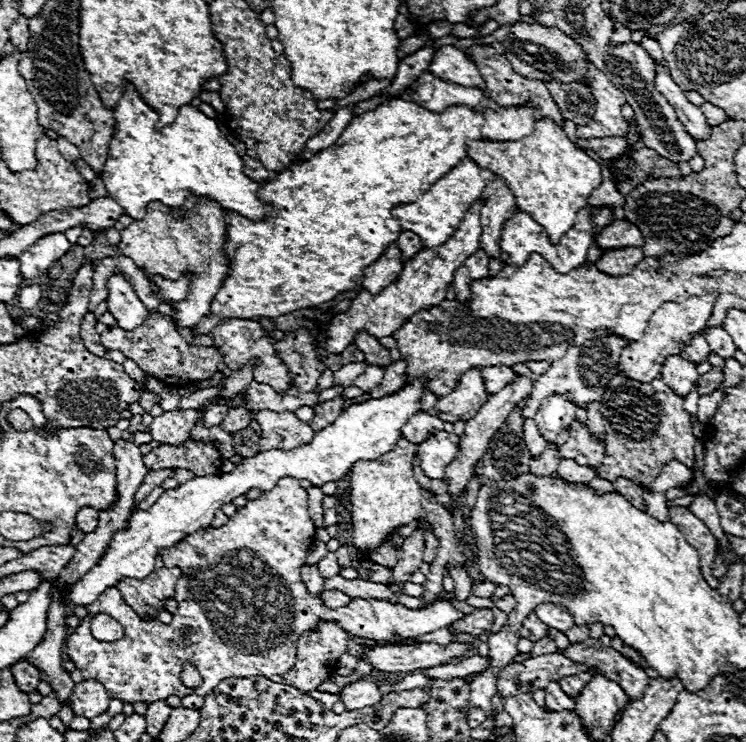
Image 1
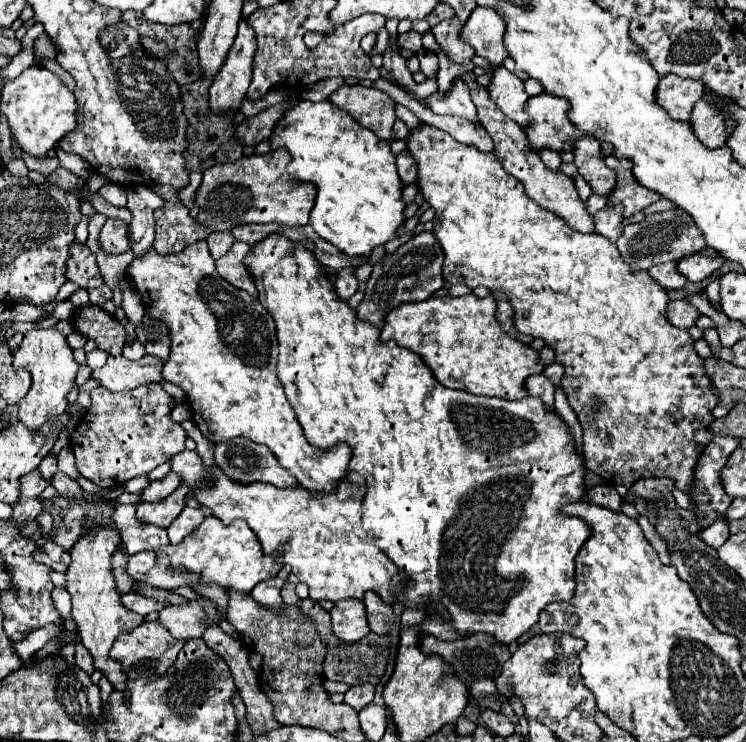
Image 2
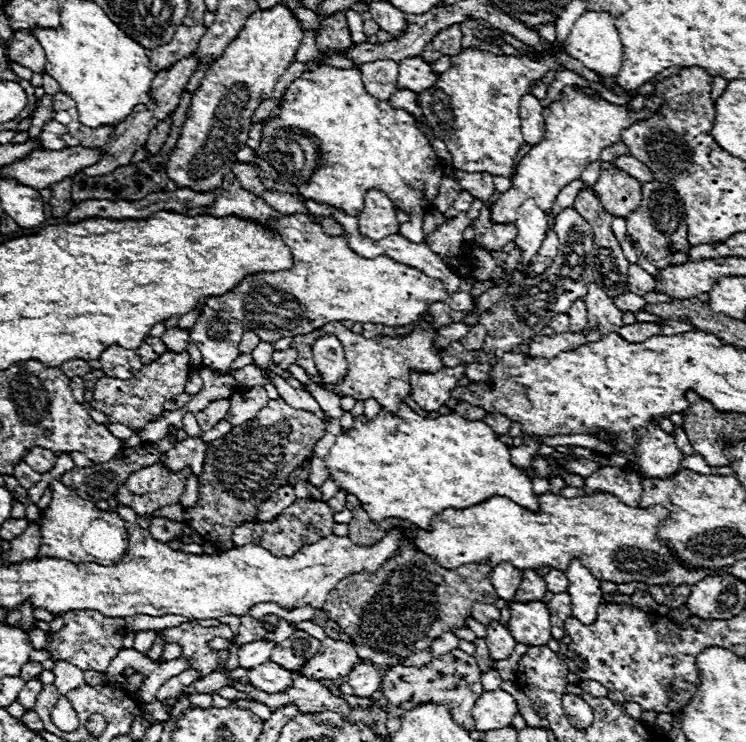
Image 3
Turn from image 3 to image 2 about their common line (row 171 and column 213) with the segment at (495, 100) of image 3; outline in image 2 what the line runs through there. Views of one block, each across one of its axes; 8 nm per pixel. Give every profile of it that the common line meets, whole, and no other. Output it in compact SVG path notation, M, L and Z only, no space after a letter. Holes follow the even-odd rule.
M182 450L172 456L170 472L182 474L180 486L190 488L188 496L210 508L224 524L236 518L246 520L256 532L264 554L274 554L278 548L283 548L276 562L292 566L298 580L310 588L312 600L362 600L366 590L378 592L388 604L396 600L390 592L390 580L394 574L400 578L404 576L362 530L360 506L366 494L366 480L358 472L348 472L332 492L310 492L300 484L280 490L266 482L240 484L230 480L218 466L206 466L196 450ZM206 474L210 474L210 478L206 478Z

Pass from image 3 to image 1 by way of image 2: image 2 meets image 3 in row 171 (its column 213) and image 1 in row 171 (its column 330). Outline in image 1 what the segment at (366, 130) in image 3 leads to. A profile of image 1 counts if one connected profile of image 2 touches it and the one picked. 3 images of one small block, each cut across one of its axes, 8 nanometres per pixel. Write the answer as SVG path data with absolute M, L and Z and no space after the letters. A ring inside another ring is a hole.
M464 158L464 162L460 162L456 168L450 170L450 176L440 178L438 184L434 184L428 192L424 192L416 202L396 206L392 210L392 214L396 218L400 218L404 230L412 230L414 234L420 236L424 248L440 246L458 228L458 224L460 224L462 214L466 212L466 208L472 206L472 202L476 202L480 198L480 194L484 192L484 188L494 178L496 178L496 174L492 174L490 170L482 170L482 168L478 168L476 162L472 162L470 158Z

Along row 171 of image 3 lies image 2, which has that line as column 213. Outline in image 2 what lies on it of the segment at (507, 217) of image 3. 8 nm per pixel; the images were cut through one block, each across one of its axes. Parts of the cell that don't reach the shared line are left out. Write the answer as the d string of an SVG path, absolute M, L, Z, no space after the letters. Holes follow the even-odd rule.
M206 518L204 524L188 540L182 540L178 546L168 546L158 550L158 558L168 556L170 566L178 568L182 566L186 572L192 572L198 576L198 584L210 584L216 582L224 590L238 590L238 592L250 592L258 582L274 578L282 564L264 564L264 552L256 538L256 534L250 530L246 522L232 522L222 524L218 518Z

